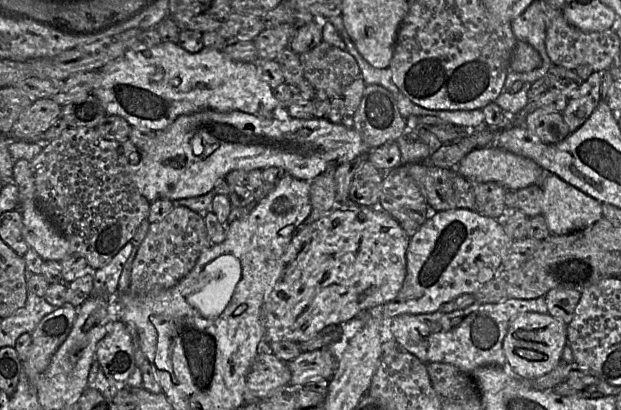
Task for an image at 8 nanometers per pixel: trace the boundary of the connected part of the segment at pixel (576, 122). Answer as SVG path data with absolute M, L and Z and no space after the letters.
M593 72L583 81L566 108L561 112L563 119L573 133L578 130L592 115L601 100L602 72Z

